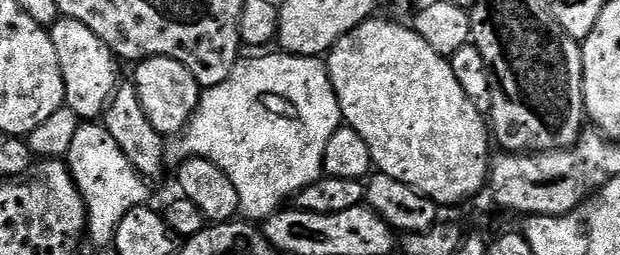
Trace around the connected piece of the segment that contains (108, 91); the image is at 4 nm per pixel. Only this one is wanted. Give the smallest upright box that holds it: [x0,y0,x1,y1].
[50,20,122,122]

